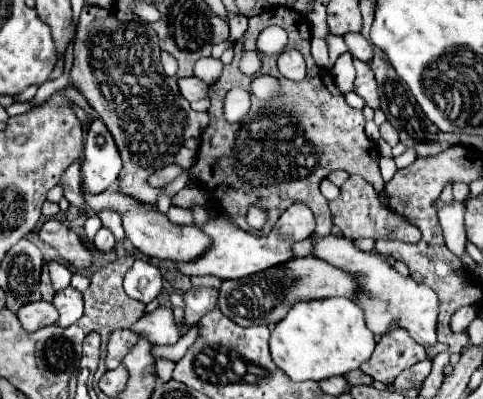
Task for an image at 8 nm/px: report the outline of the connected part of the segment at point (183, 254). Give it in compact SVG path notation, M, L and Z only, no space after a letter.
M106 189L102 193L86 193L86 203L96 213L104 209L116 211L122 219L126 237L132 241L132 245L138 251L150 257L170 259L170 261L192 261L198 255L202 255L202 251L206 251L206 247L210 245L210 239L206 239L206 235L200 231L198 225L176 225L162 211L144 207L142 201L138 201L132 195L126 195L120 189Z

